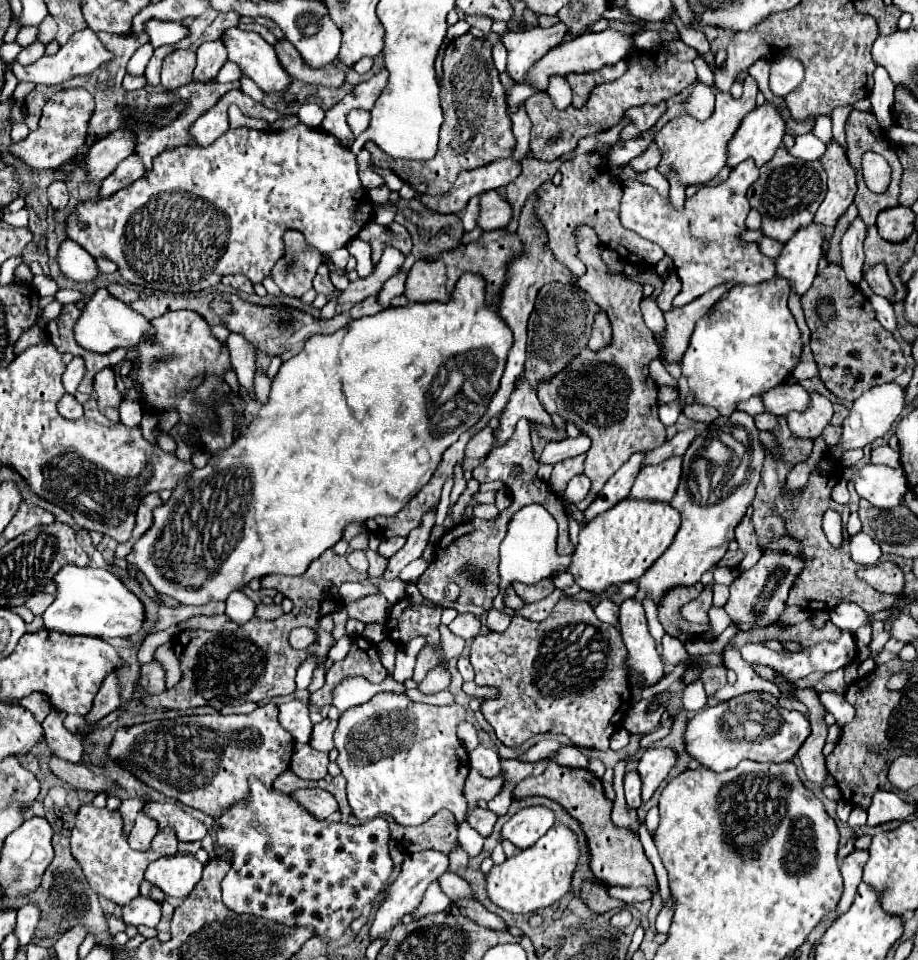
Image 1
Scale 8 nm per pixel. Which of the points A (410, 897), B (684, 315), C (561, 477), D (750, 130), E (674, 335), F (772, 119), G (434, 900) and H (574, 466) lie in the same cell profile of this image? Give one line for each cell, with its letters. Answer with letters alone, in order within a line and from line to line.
A
B E
C H
D F
G

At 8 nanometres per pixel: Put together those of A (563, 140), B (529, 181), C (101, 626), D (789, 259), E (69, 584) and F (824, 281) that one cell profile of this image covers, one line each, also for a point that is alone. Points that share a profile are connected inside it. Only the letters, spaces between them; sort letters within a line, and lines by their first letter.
A
B
C E
D
F

